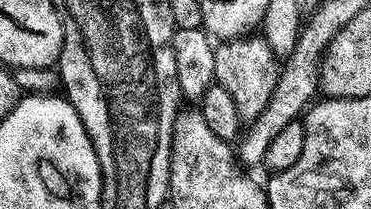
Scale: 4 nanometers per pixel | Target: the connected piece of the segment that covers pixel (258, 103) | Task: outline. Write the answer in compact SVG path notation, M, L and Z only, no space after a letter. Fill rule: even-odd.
M247 33L219 42L214 48L214 83L228 89L244 121L253 121L264 111L276 89L279 70L280 59L261 34Z

